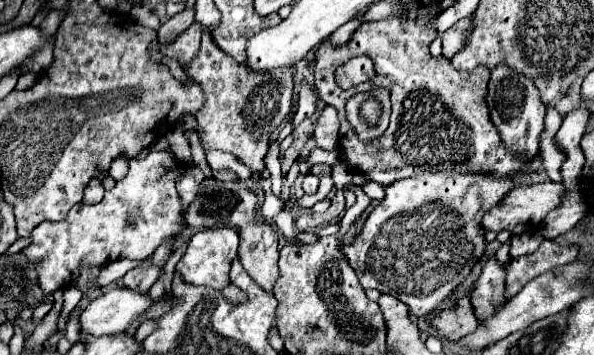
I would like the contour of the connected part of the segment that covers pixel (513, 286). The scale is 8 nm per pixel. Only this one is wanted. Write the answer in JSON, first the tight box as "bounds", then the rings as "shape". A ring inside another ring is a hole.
{"bounds":[504,240,578,300],"shape":[[[544,240],[540,244],[540,248],[534,254],[530,254],[528,258],[516,258],[516,260],[506,264],[504,298],[506,300],[512,298],[532,278],[536,278],[540,274],[546,274],[546,272],[552,272],[554,268],[576,260],[576,256],[578,256],[578,248],[576,246],[564,248],[564,246],[558,246],[552,240]]]}

